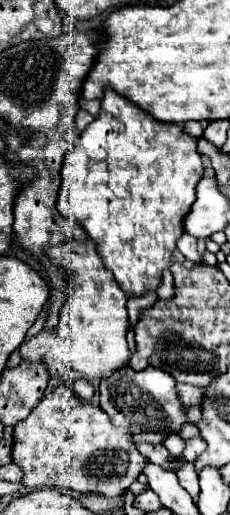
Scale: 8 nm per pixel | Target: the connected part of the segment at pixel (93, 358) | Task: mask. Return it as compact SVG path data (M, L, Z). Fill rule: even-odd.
M86 238L82 242L60 242L58 246L46 250L46 258L68 272L70 290L58 324L58 340L60 352L64 352L64 360L72 370L80 372L82 378L88 378L92 382L112 376L114 370L124 368L130 358L126 342L128 316L124 290L118 286L118 282L114 282L110 270L104 268L104 262L92 238Z

